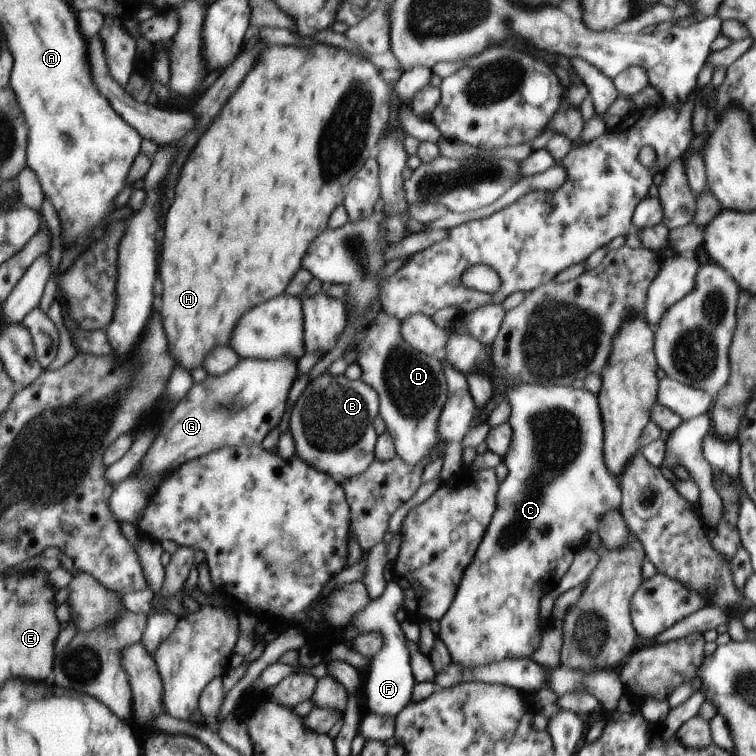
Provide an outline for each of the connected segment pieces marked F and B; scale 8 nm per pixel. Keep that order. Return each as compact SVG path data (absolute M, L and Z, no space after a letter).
M391 580L386 584L381 595L376 599L371 599L369 604L365 604L365 608L353 620L353 624L357 628L361 628L363 632L376 630L382 636L381 648L375 656L371 657L373 662L367 668L367 672L371 672L371 676L367 676L362 682L366 709L364 713L395 718L397 712L409 704L415 680L411 676L411 668L409 668L409 650L407 650L406 638L401 632L400 623L395 620L395 612L401 608L401 602L403 602L403 592Z
M321 373L301 392L289 418L296 455L333 480L346 480L361 472L374 458L375 434L372 419L378 414L377 394L361 379L349 381L343 375Z

